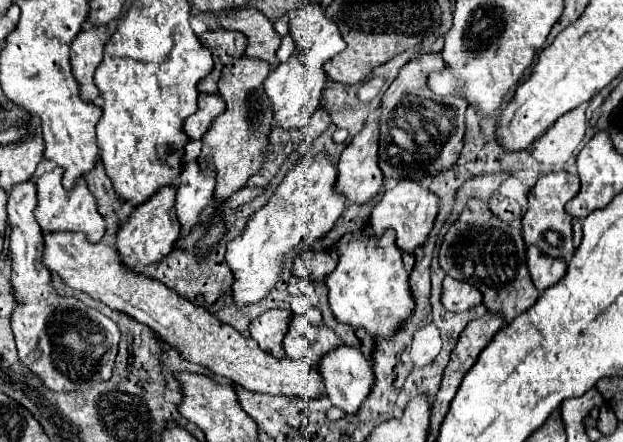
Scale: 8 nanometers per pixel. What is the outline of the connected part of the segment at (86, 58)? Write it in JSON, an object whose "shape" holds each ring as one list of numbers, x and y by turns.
{"shape":[[94,26,82,30,70,46,70,64,74,68,74,76,78,76,84,100,92,102,100,94,100,90,94,84,94,72,102,62,104,44,110,38,110,34,112,30,108,26]]}

